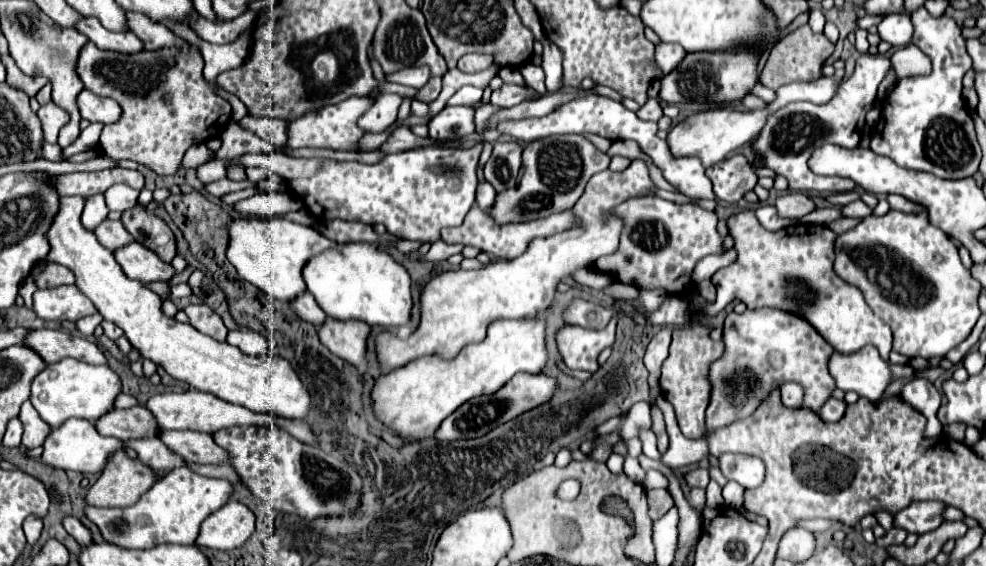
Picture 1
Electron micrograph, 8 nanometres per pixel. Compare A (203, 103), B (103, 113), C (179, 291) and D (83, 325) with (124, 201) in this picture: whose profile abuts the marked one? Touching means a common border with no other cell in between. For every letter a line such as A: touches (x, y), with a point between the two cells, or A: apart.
A: apart
B: apart
C: apart
D: apart

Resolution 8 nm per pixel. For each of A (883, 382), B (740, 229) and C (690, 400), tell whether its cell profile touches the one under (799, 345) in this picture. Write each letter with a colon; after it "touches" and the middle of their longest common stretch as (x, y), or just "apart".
A: touches (829, 371)
B: touches (799, 317)
C: touches (710, 386)

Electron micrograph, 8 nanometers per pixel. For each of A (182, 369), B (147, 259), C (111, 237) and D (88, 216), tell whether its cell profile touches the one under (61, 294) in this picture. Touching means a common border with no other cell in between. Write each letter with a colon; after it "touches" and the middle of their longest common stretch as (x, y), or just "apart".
A: touches (87, 297)
B: apart
C: apart
D: apart

